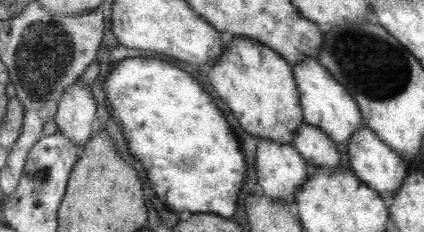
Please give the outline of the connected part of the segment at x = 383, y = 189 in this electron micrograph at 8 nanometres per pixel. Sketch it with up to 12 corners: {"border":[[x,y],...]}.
{"border":[[372,129],[346,145],[349,168],[375,193],[393,197],[406,166]]}

